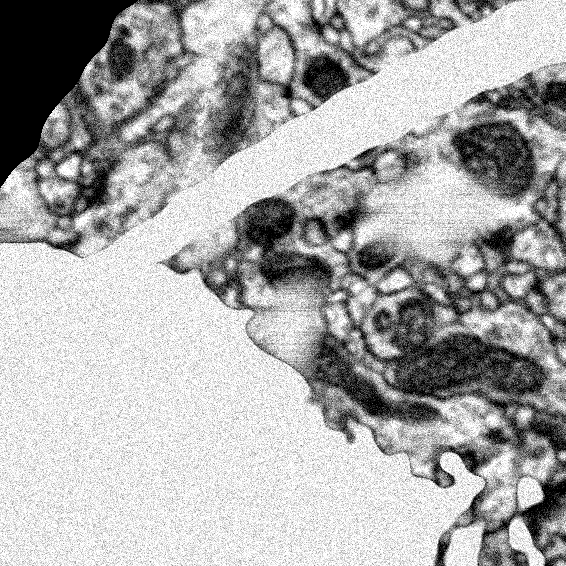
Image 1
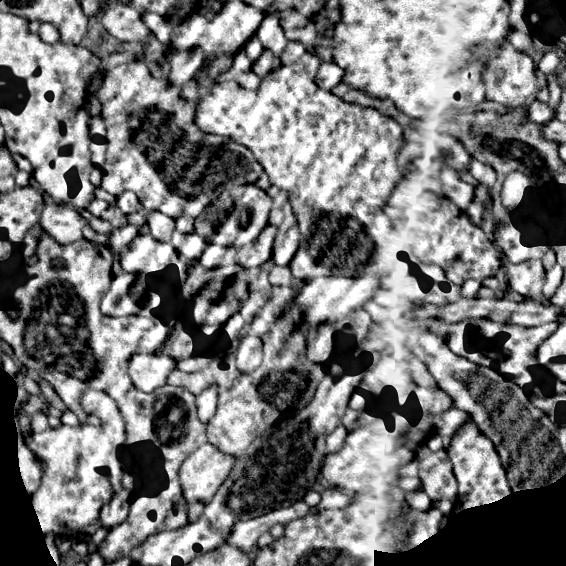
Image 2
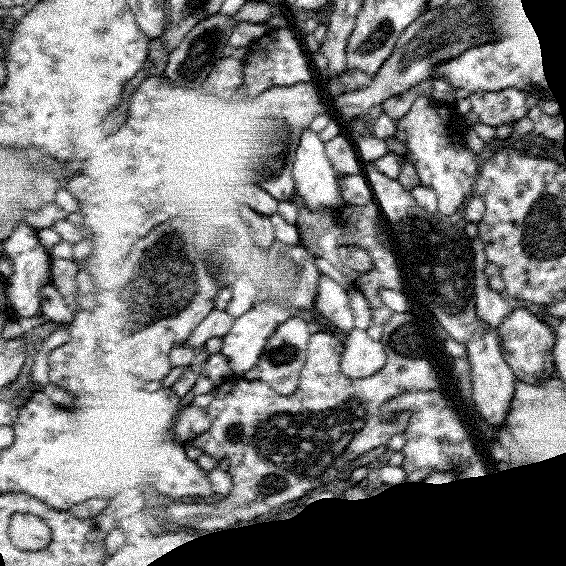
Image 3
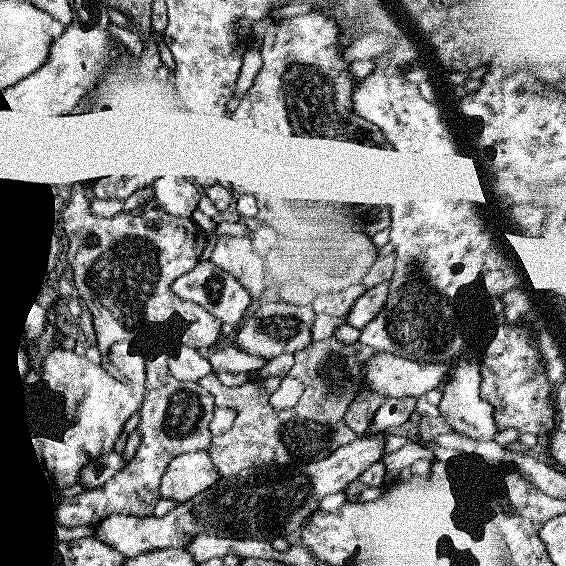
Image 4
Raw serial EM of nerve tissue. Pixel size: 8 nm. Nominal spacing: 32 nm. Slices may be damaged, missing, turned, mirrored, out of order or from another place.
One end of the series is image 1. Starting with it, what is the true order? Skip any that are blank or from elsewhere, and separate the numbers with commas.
1, 4, 2, 3

